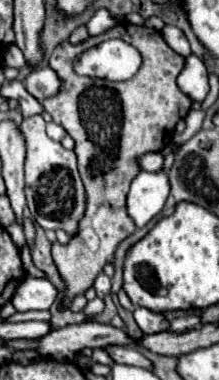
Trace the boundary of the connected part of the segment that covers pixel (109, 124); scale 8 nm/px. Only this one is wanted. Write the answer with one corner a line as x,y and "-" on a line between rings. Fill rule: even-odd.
119,23
103,35
89,37
79,45
65,41
55,47
49,59
49,67
55,69
63,85
55,97
43,101
43,109
57,125
67,131
67,135
73,137
73,151
77,155
79,175
87,195
85,215
79,221
77,233
69,237
67,245
55,241
51,247
53,261
65,283
65,297
61,299
61,307
71,307
73,299
83,295
93,285
93,279
103,271
103,265
113,261
113,253
119,241
135,231
135,223
127,215
125,199
131,181
141,171
139,157
151,151
163,151
167,147
165,125
169,125
171,141
177,121
185,119
191,109
191,99
177,87
177,77
185,67
185,59
165,43
157,29
149,29
145,25
-
115,37
131,43
141,53
143,63
135,77
113,83
105,79
83,77
73,71
73,61
77,55

